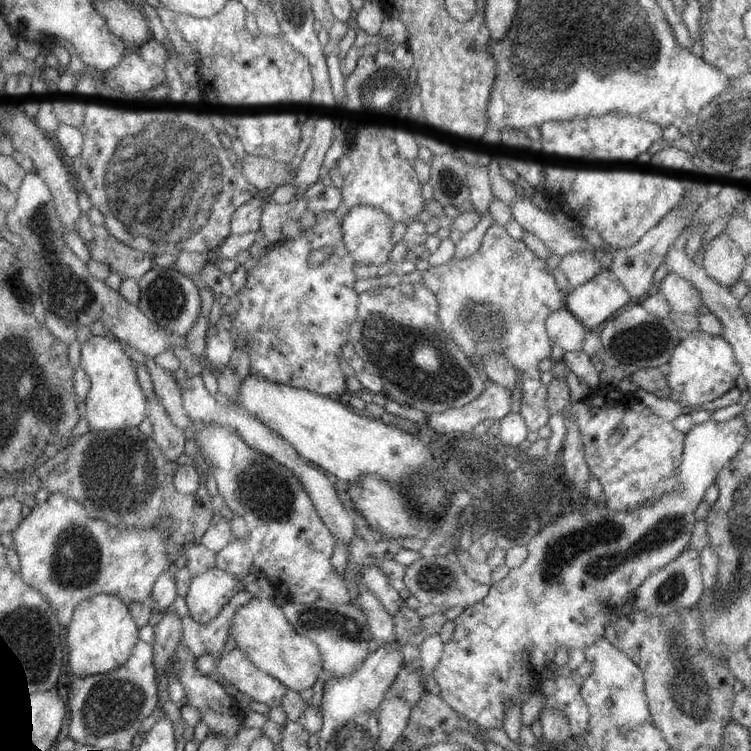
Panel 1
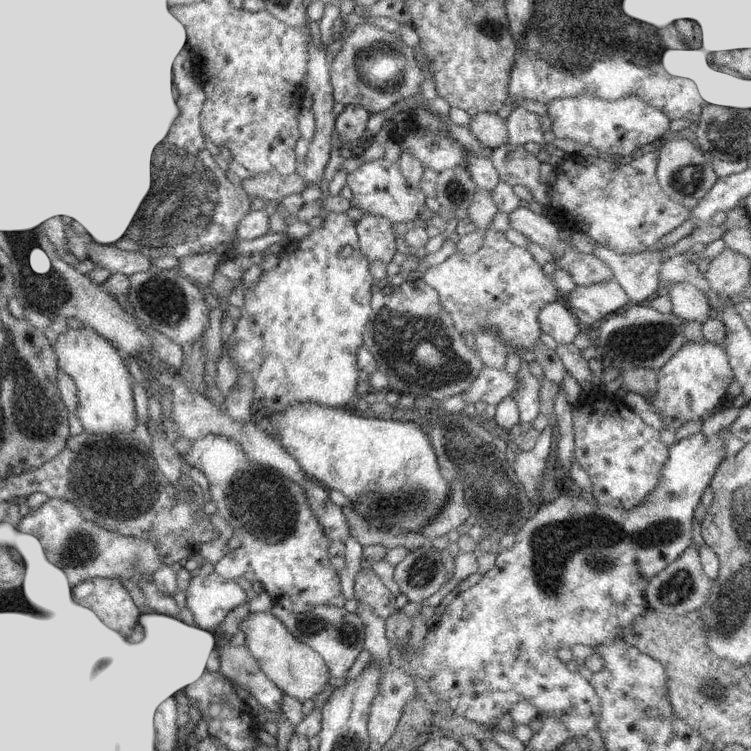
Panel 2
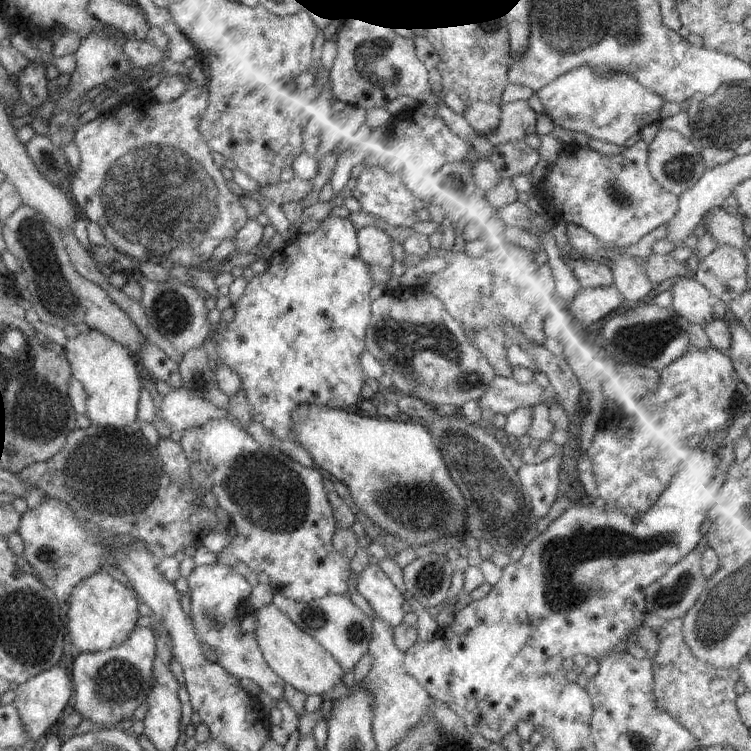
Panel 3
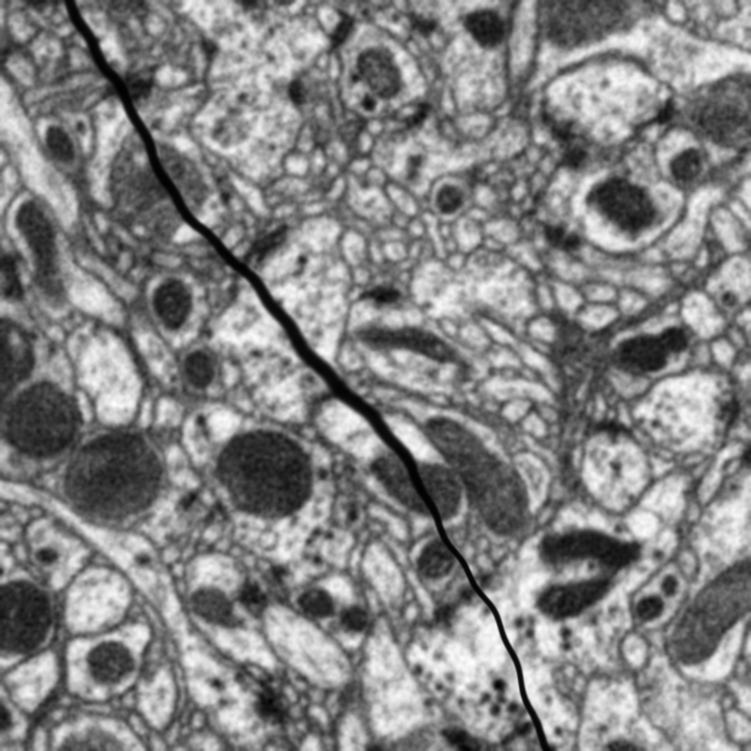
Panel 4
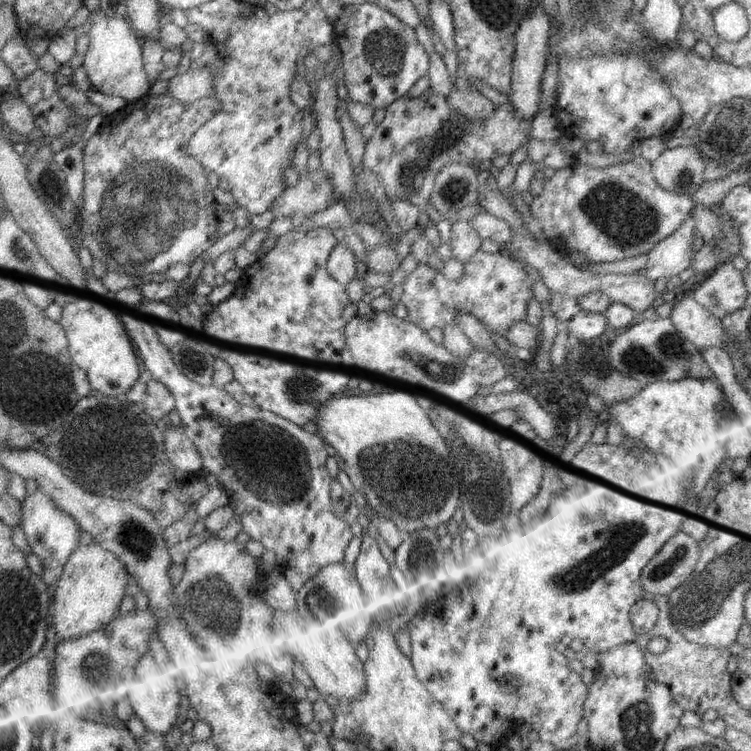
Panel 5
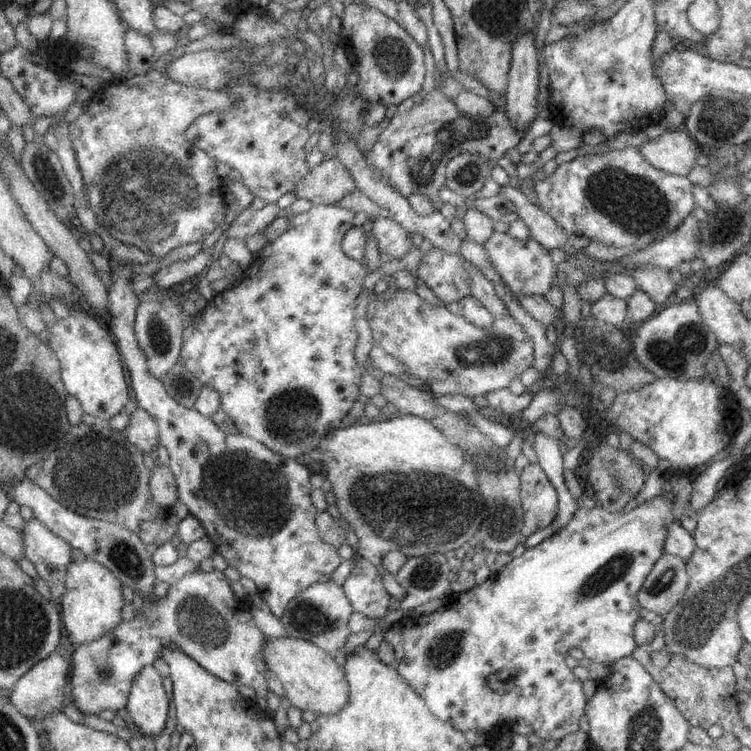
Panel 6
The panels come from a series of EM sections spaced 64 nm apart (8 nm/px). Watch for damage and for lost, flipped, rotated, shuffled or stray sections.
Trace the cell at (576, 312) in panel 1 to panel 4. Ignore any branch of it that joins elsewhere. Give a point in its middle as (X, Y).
(593, 318)

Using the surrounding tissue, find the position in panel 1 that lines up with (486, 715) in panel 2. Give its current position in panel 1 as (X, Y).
(498, 723)

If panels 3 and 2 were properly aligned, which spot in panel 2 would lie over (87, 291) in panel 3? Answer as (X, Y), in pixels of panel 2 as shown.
(70, 278)

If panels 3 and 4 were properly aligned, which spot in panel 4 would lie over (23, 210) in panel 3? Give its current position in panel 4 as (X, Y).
(25, 194)

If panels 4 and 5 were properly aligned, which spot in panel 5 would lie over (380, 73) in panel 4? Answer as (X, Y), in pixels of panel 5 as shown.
(383, 57)

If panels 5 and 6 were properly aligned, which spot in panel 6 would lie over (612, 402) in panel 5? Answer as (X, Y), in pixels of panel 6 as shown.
(627, 398)

